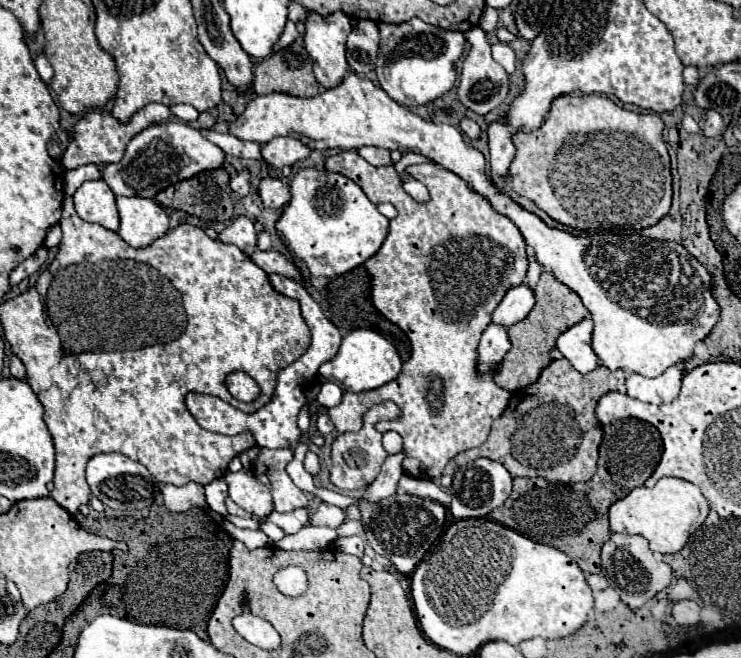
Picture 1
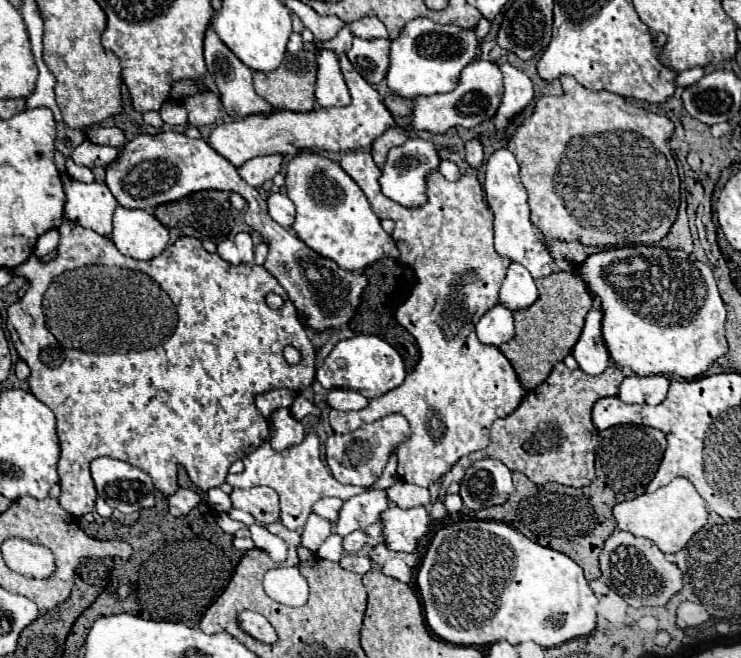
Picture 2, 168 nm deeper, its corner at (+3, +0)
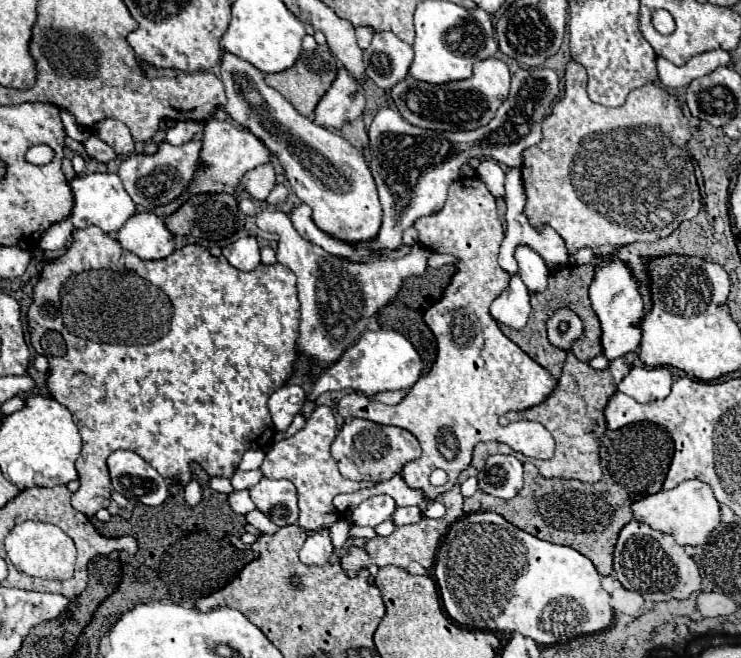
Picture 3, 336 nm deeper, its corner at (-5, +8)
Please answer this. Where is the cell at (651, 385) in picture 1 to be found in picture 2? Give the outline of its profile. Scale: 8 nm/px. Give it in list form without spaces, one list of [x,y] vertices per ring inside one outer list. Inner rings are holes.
[[[630,374],[622,380],[618,398],[626,404],[660,404],[666,398],[670,380],[662,374],[656,376],[638,376]]]

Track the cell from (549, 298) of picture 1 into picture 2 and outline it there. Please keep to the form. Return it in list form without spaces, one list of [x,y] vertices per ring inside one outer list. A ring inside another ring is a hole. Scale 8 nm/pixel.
[[[556,272],[536,280],[536,286],[540,292],[538,300],[532,306],[514,312],[516,336],[510,342],[498,346],[500,352],[512,362],[520,382],[528,390],[540,386],[552,372],[554,364],[562,362],[568,354],[572,354],[574,342],[578,342],[582,334],[584,318],[592,308],[592,294],[588,292],[588,286],[586,282],[582,282],[580,274]]]

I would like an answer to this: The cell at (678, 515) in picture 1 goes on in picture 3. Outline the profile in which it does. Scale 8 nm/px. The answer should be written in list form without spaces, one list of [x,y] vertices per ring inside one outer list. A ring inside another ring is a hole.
[[[696,478],[684,480],[672,490],[662,490],[658,494],[646,496],[646,498],[634,502],[630,508],[638,522],[644,522],[658,532],[672,534],[680,546],[702,544],[720,522],[720,504],[714,498],[712,488],[706,482],[696,480]]]

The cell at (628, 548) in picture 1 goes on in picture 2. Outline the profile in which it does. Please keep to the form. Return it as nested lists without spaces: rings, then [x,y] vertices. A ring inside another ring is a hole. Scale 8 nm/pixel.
[[[618,528],[602,548],[600,570],[608,588],[622,596],[632,608],[666,606],[668,600],[682,590],[680,568],[674,562],[670,562],[654,542],[650,542],[648,538],[638,538]]]

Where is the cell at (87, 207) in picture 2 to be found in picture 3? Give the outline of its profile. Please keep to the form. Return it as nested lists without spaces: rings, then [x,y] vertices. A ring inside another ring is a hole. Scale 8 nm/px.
[[[84,174],[84,176],[76,176],[70,182],[70,188],[74,192],[74,208],[70,214],[70,220],[74,224],[74,228],[86,228],[90,224],[100,226],[104,232],[112,234],[118,232],[126,218],[130,218],[130,214],[134,214],[136,206],[132,202],[132,198],[126,194],[122,180],[116,174]]]

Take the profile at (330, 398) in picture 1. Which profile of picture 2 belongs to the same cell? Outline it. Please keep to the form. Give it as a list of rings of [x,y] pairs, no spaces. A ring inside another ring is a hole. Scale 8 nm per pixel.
[[[330,390],[326,402],[336,410],[362,410],[368,406],[368,400],[354,390]]]

